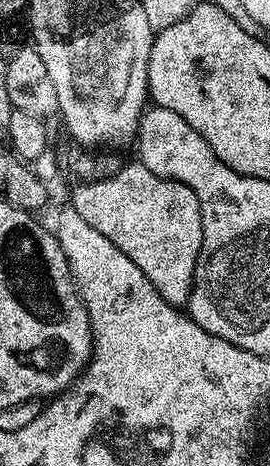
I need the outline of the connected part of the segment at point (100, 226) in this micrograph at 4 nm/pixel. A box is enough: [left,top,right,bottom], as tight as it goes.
[71,162,202,305]

